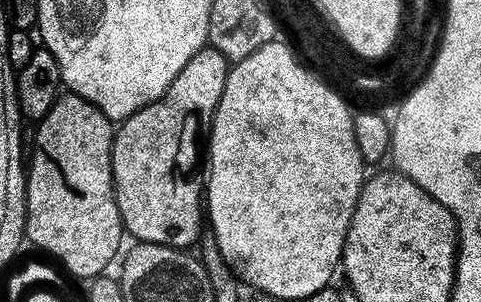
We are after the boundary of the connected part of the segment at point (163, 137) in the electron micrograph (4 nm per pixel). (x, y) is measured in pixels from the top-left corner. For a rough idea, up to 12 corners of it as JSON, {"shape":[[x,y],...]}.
{"shape":[[205,46],[115,128],[128,237],[205,232],[205,160],[229,61]]}

